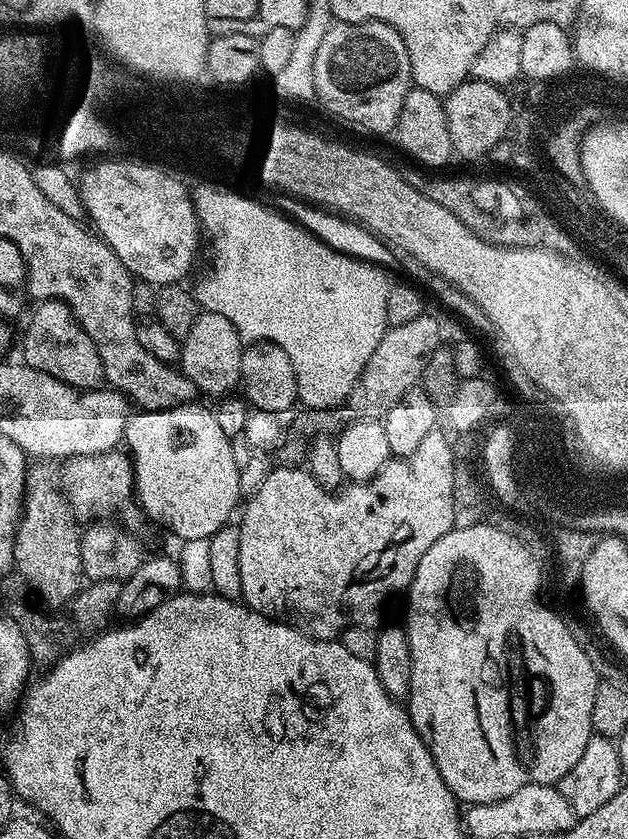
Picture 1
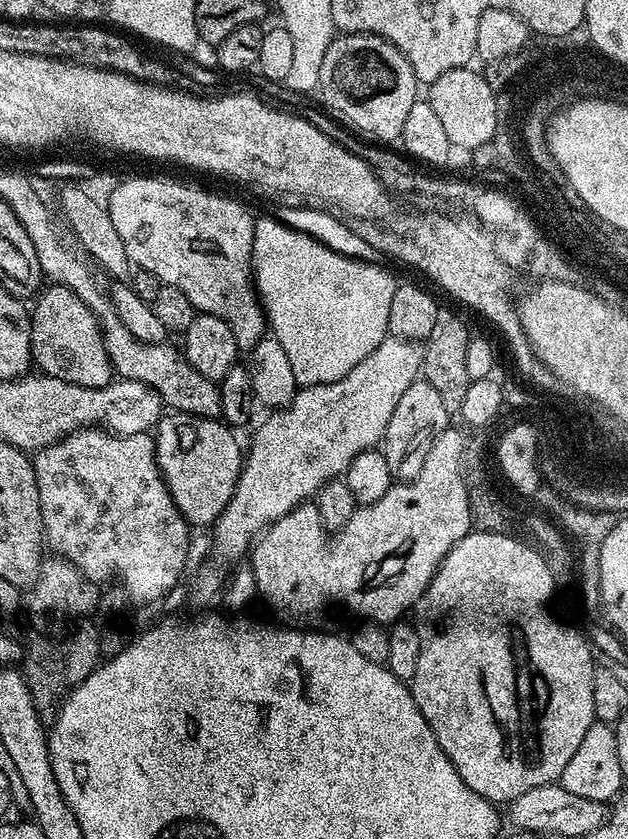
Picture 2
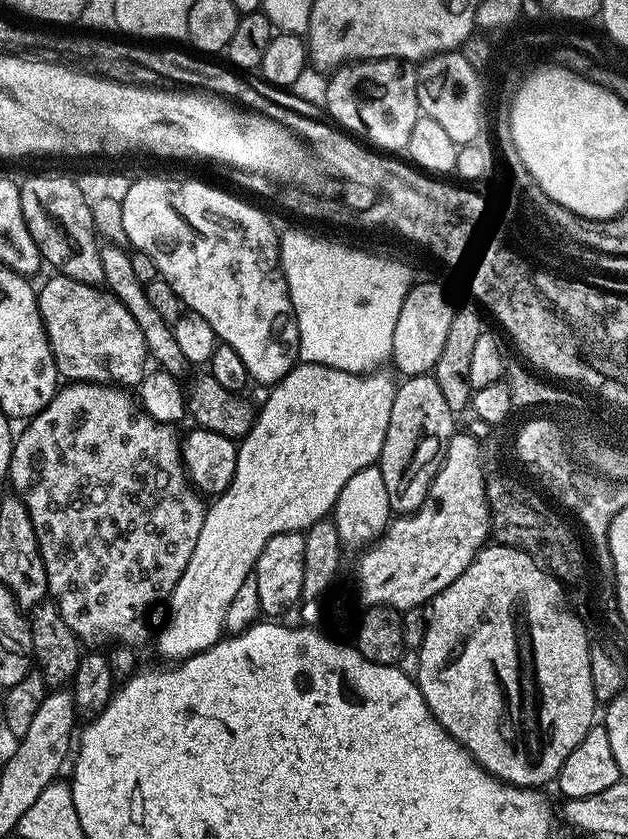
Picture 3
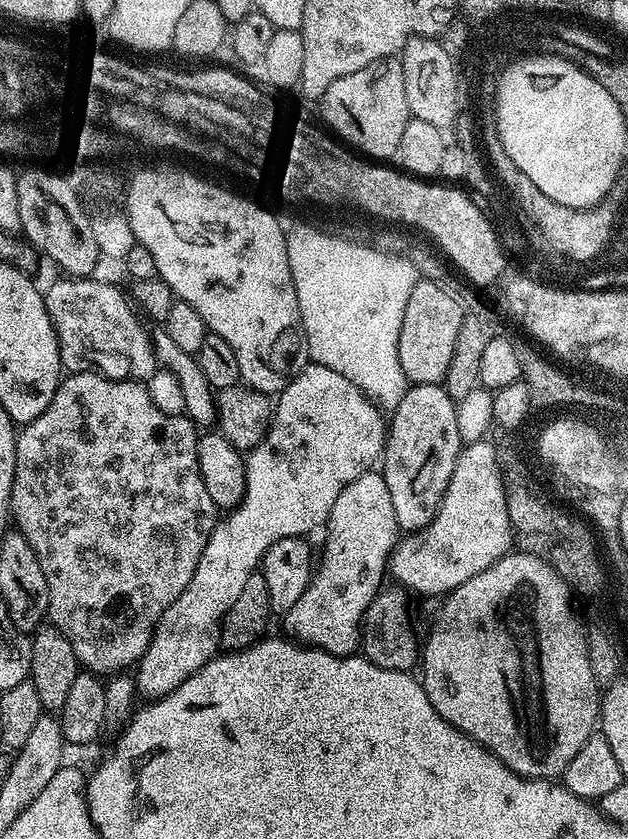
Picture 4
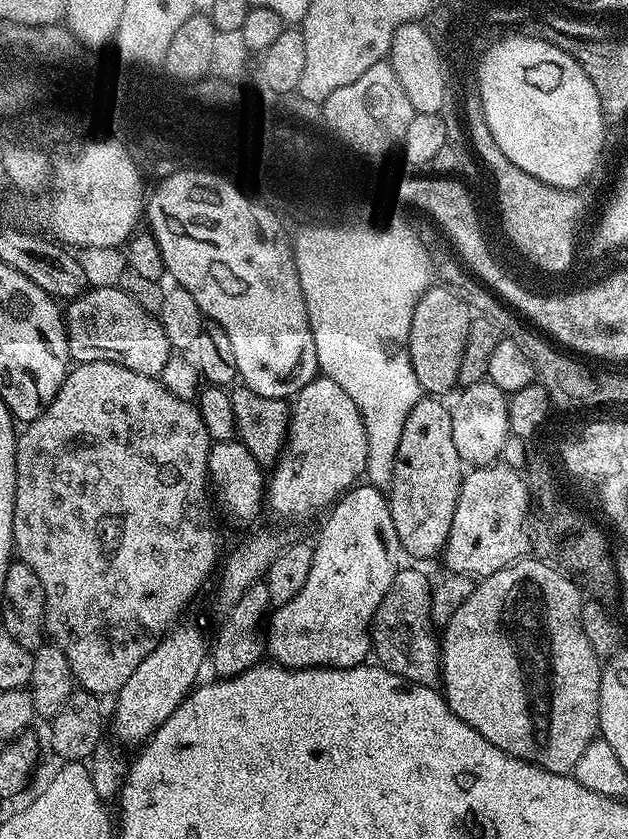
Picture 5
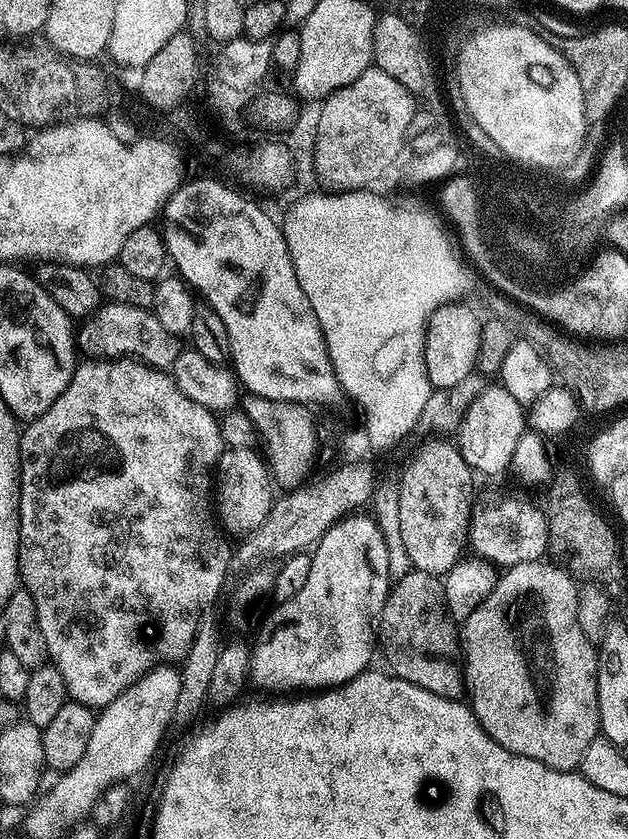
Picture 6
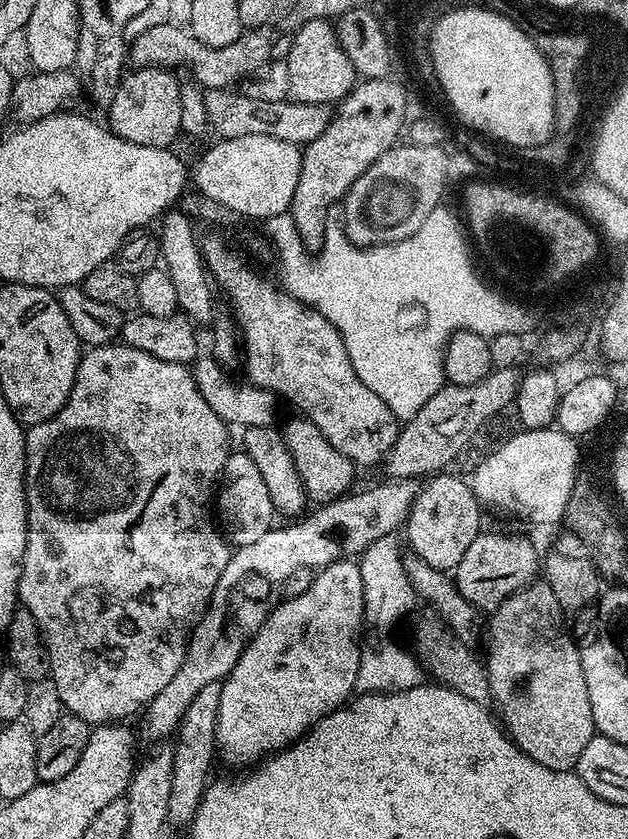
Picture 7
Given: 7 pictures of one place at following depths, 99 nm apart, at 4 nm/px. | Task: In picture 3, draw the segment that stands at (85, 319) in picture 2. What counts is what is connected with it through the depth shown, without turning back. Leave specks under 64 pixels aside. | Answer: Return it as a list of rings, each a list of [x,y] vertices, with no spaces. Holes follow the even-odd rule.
[[[52,274],[44,285],[39,285],[36,301],[57,373],[65,381],[87,381],[88,360],[92,364],[101,364],[113,385],[136,386],[144,379],[144,363],[150,360],[148,347],[142,338],[142,330],[138,330],[138,322],[134,322],[134,314],[122,306],[117,296],[103,287]]]

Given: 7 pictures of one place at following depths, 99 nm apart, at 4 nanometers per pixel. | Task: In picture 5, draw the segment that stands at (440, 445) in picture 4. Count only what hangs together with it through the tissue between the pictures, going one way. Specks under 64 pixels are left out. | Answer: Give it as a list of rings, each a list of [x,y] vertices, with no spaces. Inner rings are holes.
[[[422,398],[410,410],[402,426],[402,438],[398,438],[392,486],[387,493],[401,549],[416,560],[428,560],[445,551],[466,471],[454,446],[449,405],[440,400]]]

